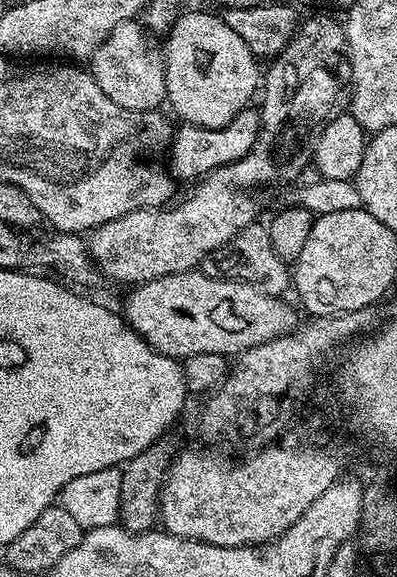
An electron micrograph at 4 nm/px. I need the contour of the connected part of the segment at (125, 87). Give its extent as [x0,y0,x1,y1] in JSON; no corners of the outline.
[89,21,167,110]

